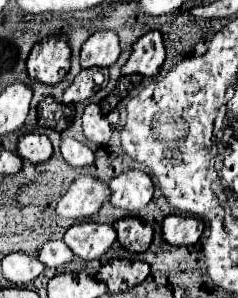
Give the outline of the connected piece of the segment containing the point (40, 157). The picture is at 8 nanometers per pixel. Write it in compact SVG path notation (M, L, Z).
M26 133L18 137L16 153L30 163L44 163L52 157L52 143L46 135L40 133Z

